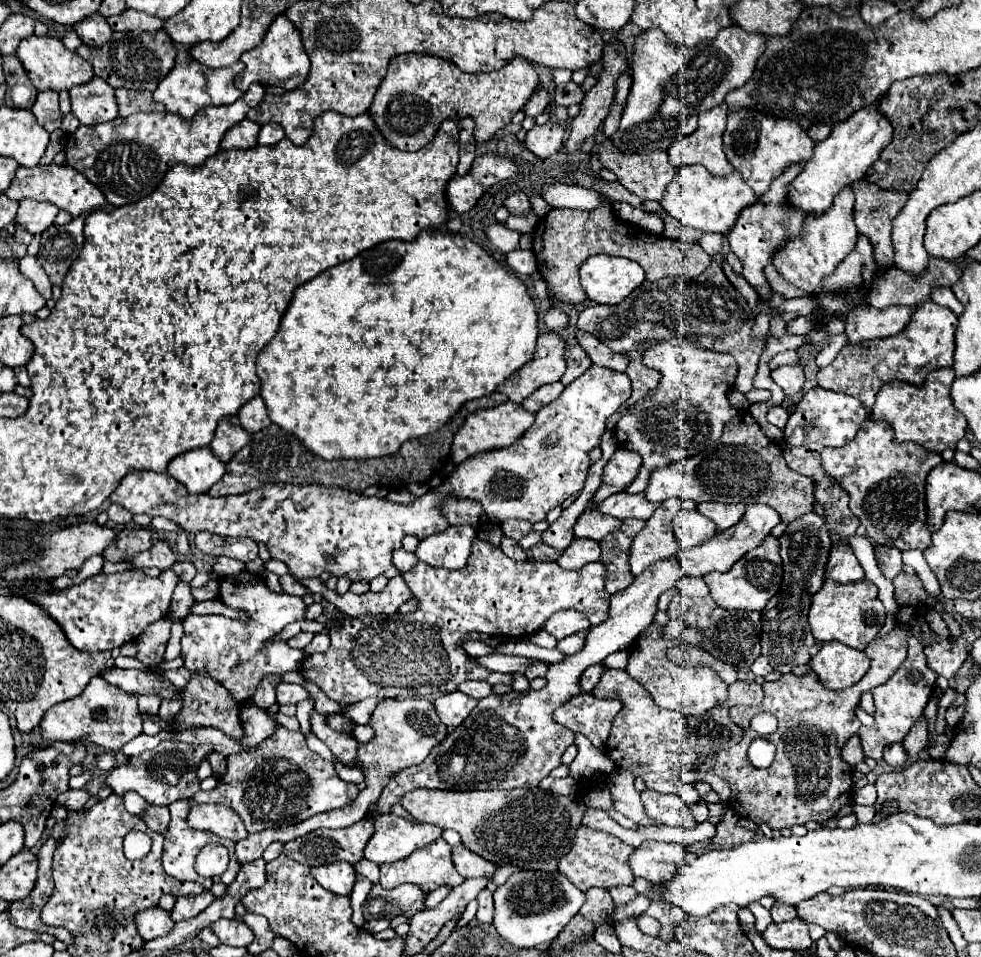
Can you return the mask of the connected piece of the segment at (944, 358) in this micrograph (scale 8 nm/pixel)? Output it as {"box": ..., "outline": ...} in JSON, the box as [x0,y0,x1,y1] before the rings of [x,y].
{"box":[817,302,957,408],"outline":[[[925,302],[913,314],[909,326],[895,336],[865,340],[861,344],[847,344],[837,354],[837,358],[819,370],[817,382],[825,390],[849,394],[861,400],[865,408],[871,408],[875,394],[885,382],[907,382],[913,386],[923,386],[931,370],[951,368],[955,350],[955,328],[957,316],[935,302]]]}

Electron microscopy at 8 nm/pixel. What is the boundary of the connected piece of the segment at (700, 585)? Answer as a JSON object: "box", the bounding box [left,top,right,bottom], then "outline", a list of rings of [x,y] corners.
{"box":[677,576,709,596],"outline":[[[683,576],[677,582],[677,588],[679,588],[681,594],[687,594],[687,596],[707,596],[709,594],[709,588],[707,588],[707,584],[701,578]]]}

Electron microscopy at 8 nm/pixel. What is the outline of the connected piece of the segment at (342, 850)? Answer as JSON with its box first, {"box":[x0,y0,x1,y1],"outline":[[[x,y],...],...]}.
{"box":[283,818,375,868],"outline":[[[363,818],[361,822],[355,822],[353,826],[347,828],[337,828],[337,830],[329,830],[329,828],[319,828],[313,834],[295,838],[291,842],[283,844],[283,854],[295,862],[301,862],[309,868],[313,866],[321,866],[321,864],[331,864],[331,862],[339,862],[345,860],[349,864],[355,864],[363,858],[363,848],[369,842],[369,838],[373,836],[375,828],[373,828],[373,820],[371,818]]]}

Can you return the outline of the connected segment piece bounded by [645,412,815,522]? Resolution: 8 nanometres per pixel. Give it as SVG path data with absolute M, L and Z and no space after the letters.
M737 414L733 422L725 426L725 434L715 444L713 452L703 452L685 458L677 464L653 470L645 496L651 502L663 502L667 498L689 498L699 502L725 502L725 504L767 504L779 512L783 522L793 522L805 512L813 510L813 482L793 472L783 458L783 450L771 442L751 414Z

